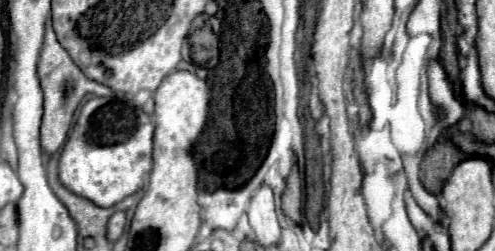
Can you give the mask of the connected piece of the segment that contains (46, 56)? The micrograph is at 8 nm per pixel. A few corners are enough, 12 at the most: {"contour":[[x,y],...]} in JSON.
{"contour":[[51,22],[39,58],[45,94],[41,148],[65,144],[73,112],[93,88]]}

